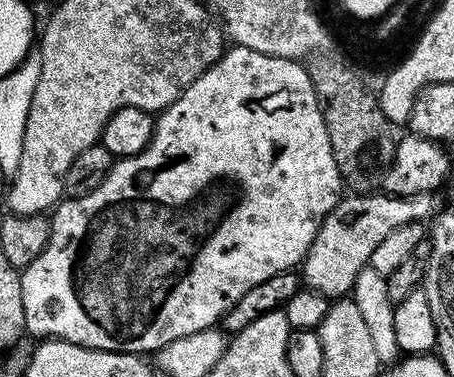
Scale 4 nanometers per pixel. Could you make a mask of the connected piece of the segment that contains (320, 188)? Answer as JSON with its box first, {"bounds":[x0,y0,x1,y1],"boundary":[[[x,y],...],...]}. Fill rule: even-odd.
{"bounds":[21,45,345,355],"boundary":[[[232,45],[204,74],[197,76],[185,92],[171,106],[155,118],[155,134],[151,143],[131,158],[121,158],[105,176],[105,180],[93,192],[80,198],[64,197],[50,215],[51,235],[47,247],[21,271],[21,298],[25,304],[26,333],[36,334],[39,340],[72,342],[91,350],[111,350],[115,354],[150,355],[181,336],[193,336],[193,332],[210,330],[228,314],[253,288],[265,284],[278,274],[294,271],[309,252],[323,219],[334,212],[344,193],[345,183],[339,175],[337,160],[333,156],[333,144],[325,124],[323,108],[315,85],[311,82],[308,67],[302,61],[263,55],[252,48]]]}

